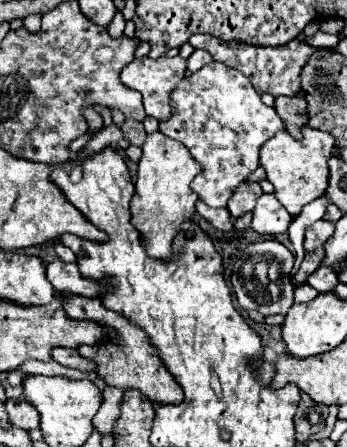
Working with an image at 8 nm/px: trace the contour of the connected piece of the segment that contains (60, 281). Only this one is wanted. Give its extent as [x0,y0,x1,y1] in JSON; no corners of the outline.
[47,259,99,297]

